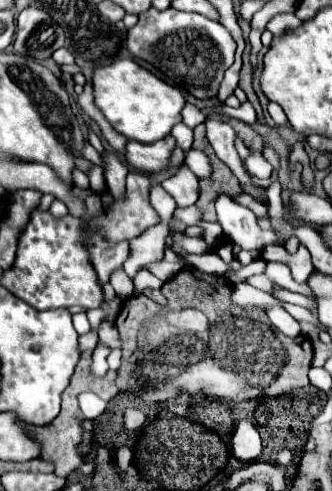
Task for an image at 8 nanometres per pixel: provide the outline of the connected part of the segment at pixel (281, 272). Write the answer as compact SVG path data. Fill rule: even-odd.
M267 263L267 269L265 269L265 275L279 283L281 287L289 289L289 291L295 291L295 293L301 293L301 295L307 295L307 297L315 297L315 293L311 291L311 287L307 283L297 283L293 277L291 277L291 271L285 263Z

